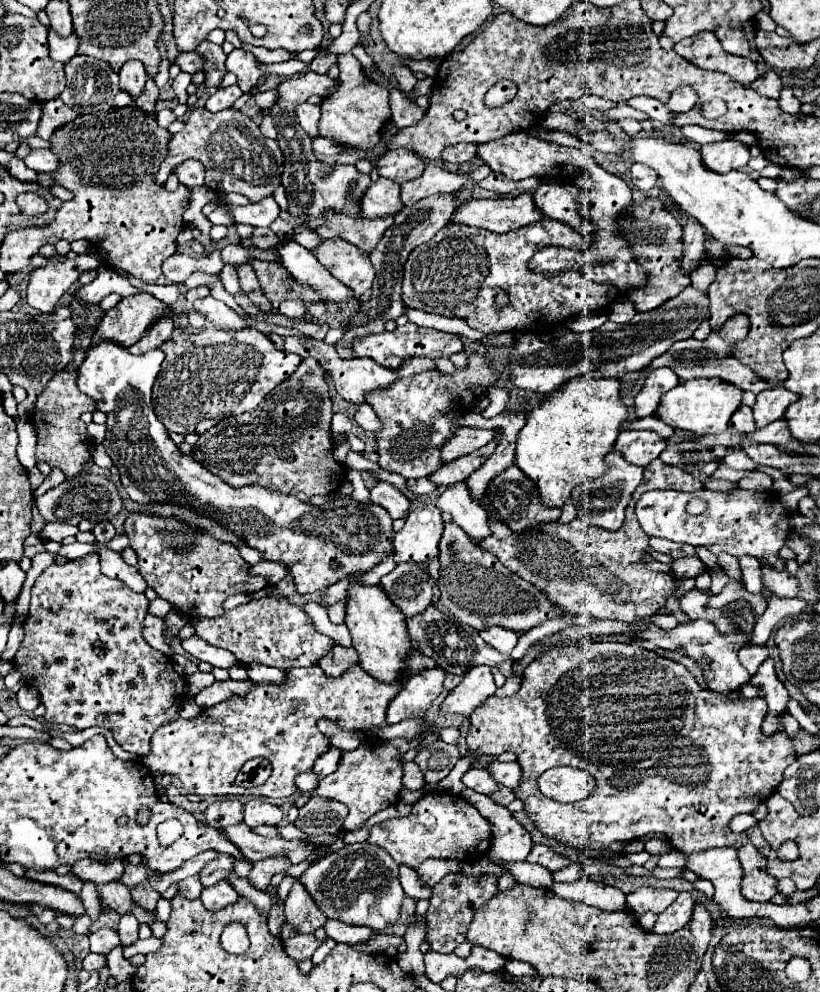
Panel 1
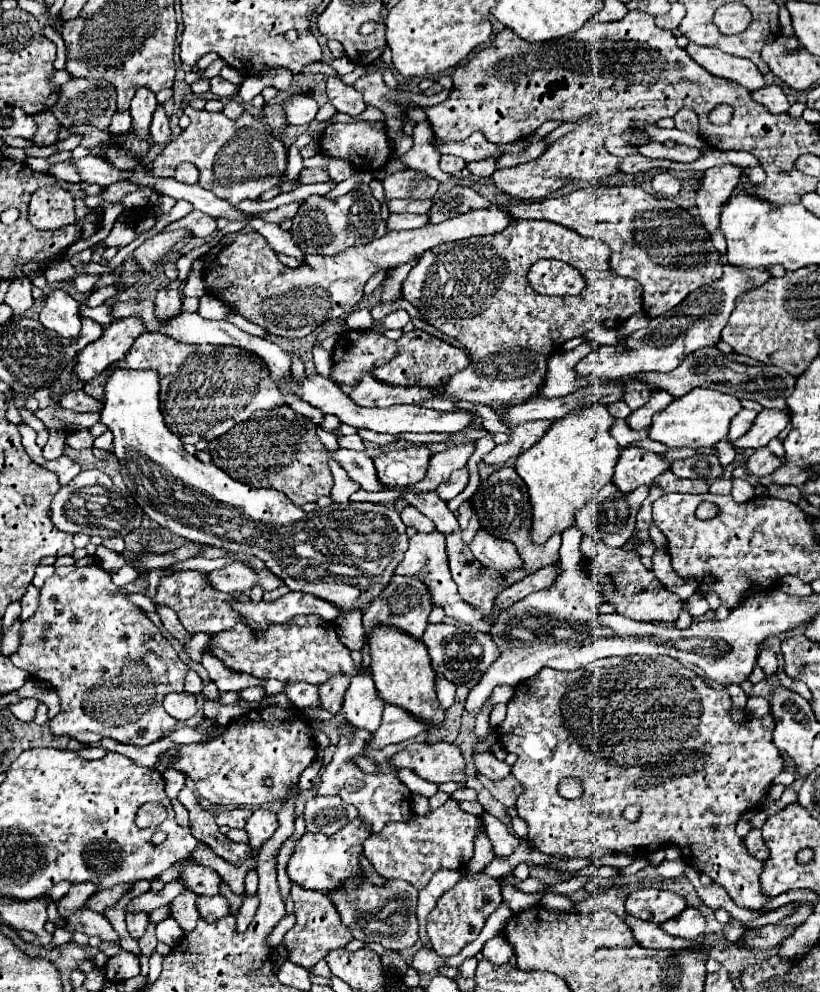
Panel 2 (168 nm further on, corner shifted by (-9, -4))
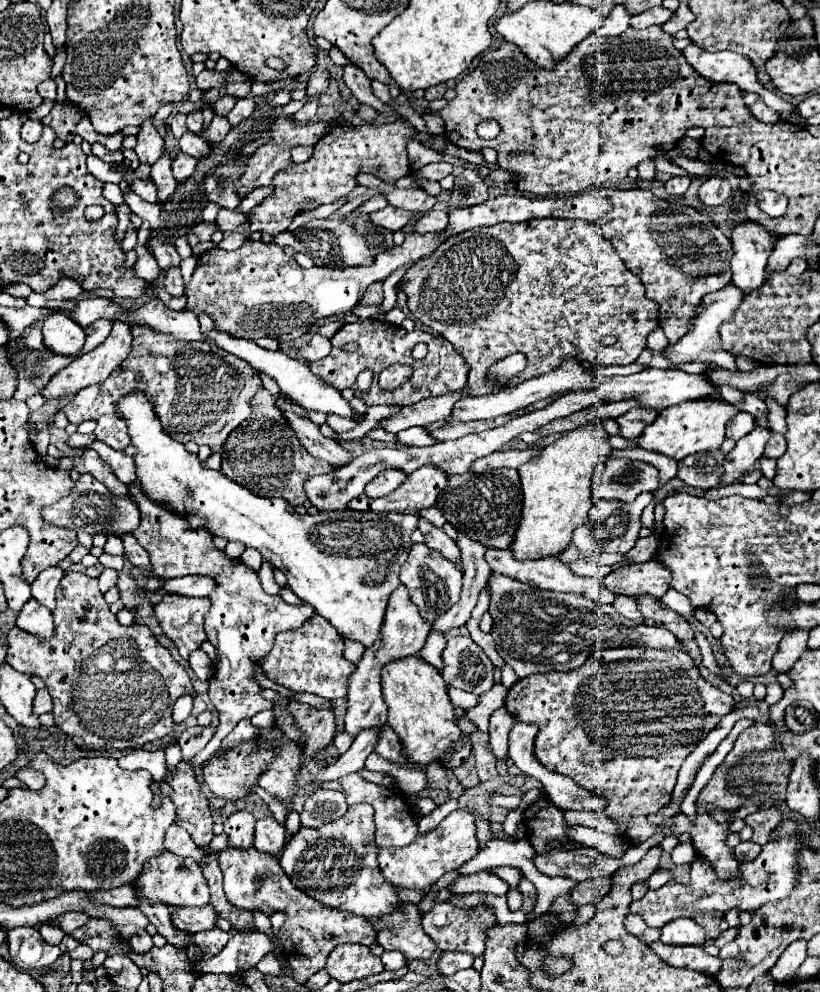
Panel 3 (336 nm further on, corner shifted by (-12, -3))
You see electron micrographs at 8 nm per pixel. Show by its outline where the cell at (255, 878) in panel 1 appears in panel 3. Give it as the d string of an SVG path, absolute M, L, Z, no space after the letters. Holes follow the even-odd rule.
M253 929L253 931L235 931L235 933L231 935L229 943L227 943L217 955L213 955L213 957L207 957L207 955L205 955L205 957L197 963L197 967L199 967L199 971L203 971L203 973L243 973L243 971L255 967L255 965L259 963L259 959L261 959L265 953L269 953L269 951L273 951L275 955L279 955L279 951L271 945L271 941L269 941L269 937L267 937L265 933L261 933L261 931L257 931L257 929Z

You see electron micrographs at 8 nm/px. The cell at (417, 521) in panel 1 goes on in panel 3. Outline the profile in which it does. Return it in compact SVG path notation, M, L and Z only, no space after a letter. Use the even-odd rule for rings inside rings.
M415 543L409 551L405 565L401 567L401 583L409 589L411 601L415 601L415 605L419 607L421 617L425 621L433 623L435 617L443 615L447 609L451 609L451 605L455 605L459 601L463 573L435 549L429 549L425 543Z

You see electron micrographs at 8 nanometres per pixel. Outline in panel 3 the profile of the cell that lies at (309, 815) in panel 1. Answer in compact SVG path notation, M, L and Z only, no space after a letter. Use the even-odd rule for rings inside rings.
M317 789L307 801L305 809L301 811L303 827L321 827L329 821L335 821L347 813L347 801L339 791L325 791Z

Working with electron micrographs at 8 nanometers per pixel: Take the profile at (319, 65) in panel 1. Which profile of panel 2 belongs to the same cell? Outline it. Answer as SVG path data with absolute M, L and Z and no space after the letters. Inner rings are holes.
M328 76L326 84L328 84L326 86L326 94L330 98L330 104L338 112L344 112L344 114L350 114L350 116L358 116L358 114L362 114L366 110L366 102L362 100L362 94L356 92L356 88L342 84L334 76Z

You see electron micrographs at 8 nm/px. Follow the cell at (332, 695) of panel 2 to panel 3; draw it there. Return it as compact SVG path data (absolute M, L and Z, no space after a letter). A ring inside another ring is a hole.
M289 701L287 711L297 719L299 729L307 735L303 761L309 763L321 749L325 749L331 743L335 735L335 713L333 709L315 709L299 701Z

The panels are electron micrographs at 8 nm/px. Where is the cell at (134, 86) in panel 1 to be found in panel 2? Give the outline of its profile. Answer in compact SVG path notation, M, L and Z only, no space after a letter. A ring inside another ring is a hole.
M140 88L136 92L136 96L132 98L132 104L130 104L130 116L132 116L132 134L136 134L140 140L148 138L150 136L150 122L152 122L152 114L156 110L158 102L156 102L156 96L146 90L146 88Z

